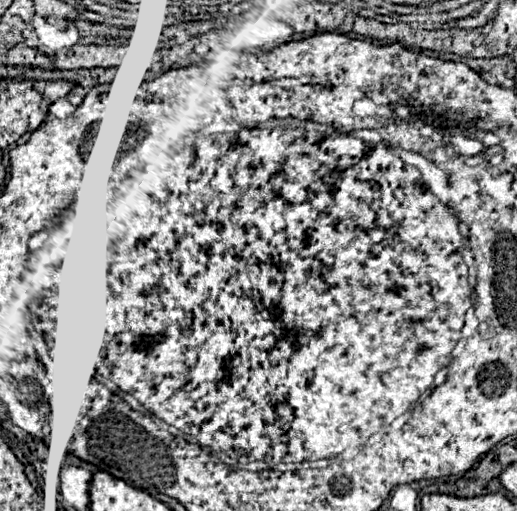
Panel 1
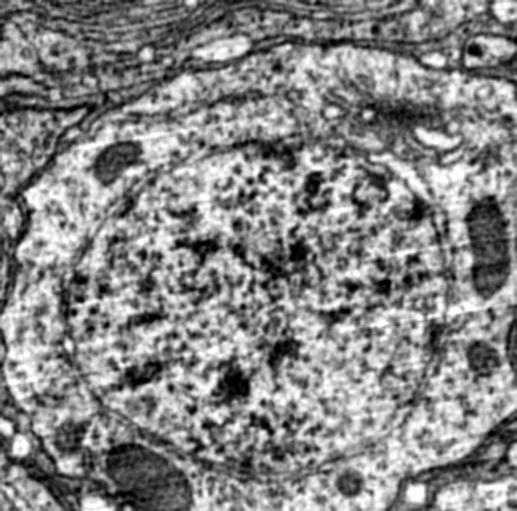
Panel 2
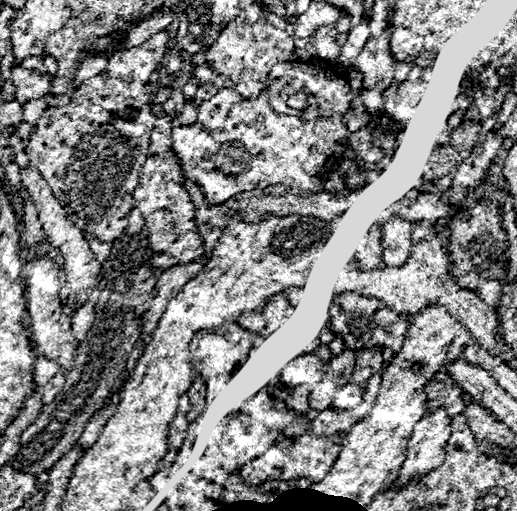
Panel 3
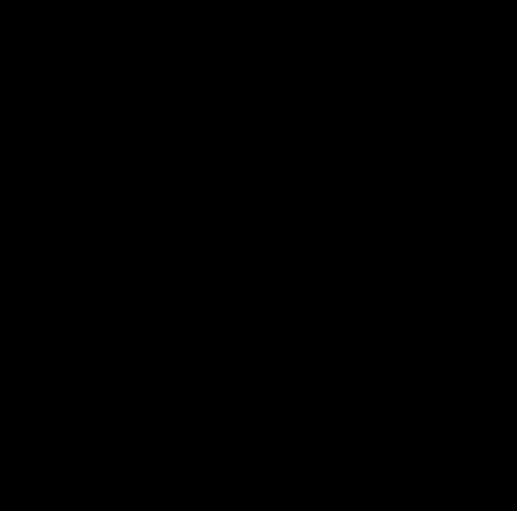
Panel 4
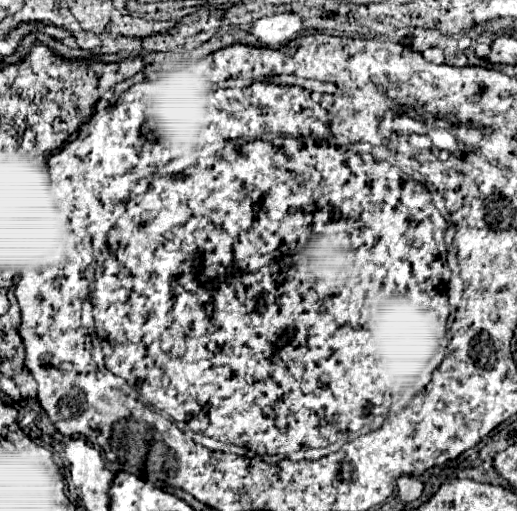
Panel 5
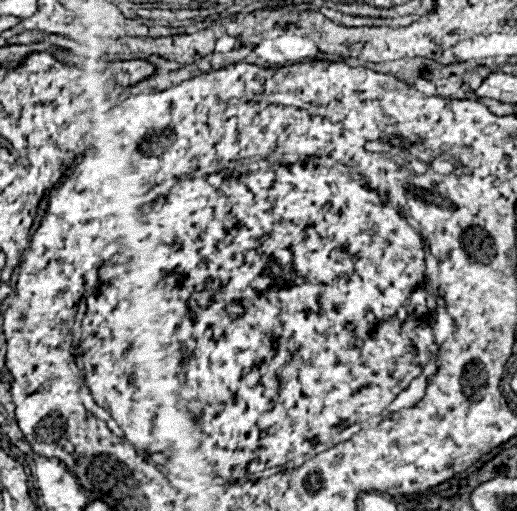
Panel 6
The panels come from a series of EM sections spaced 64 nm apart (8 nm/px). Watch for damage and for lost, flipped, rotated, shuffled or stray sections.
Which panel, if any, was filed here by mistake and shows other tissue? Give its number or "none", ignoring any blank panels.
3

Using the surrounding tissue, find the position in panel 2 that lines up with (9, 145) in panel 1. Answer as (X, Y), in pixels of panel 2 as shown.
(21, 187)

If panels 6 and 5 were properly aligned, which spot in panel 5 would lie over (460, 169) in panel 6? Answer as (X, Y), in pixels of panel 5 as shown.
(478, 136)

